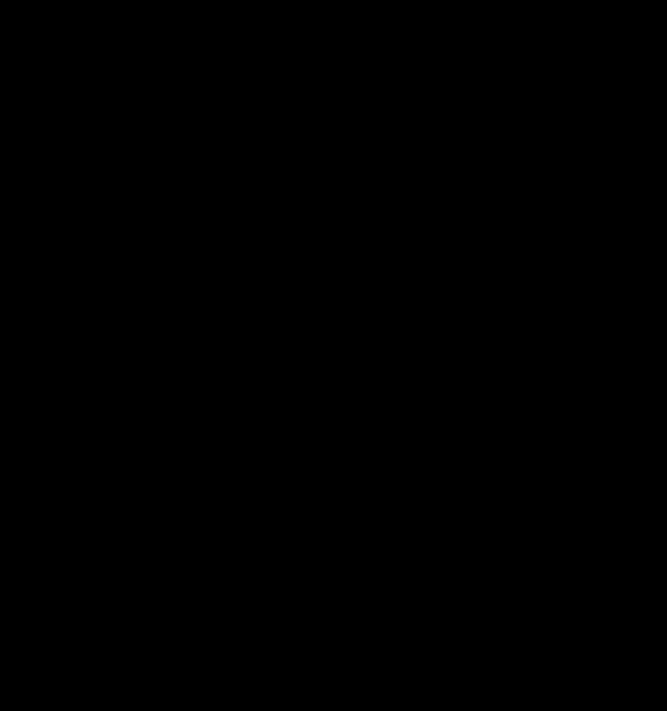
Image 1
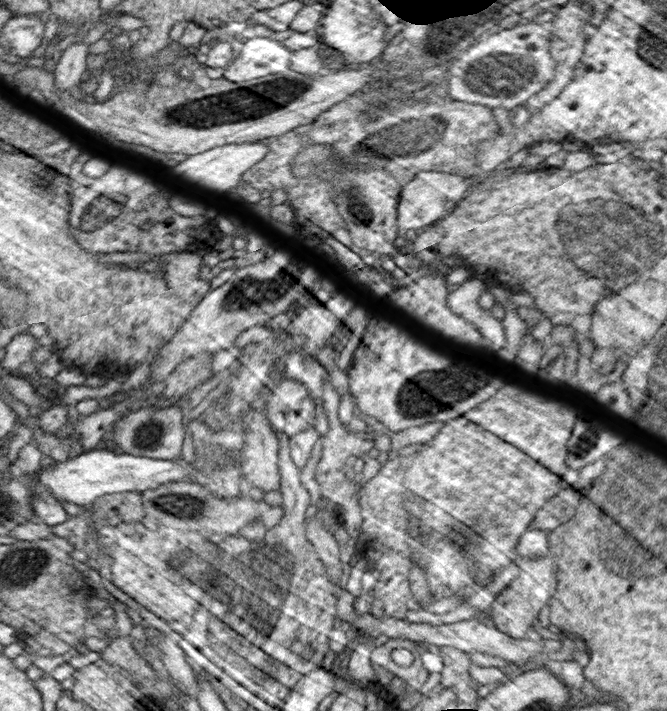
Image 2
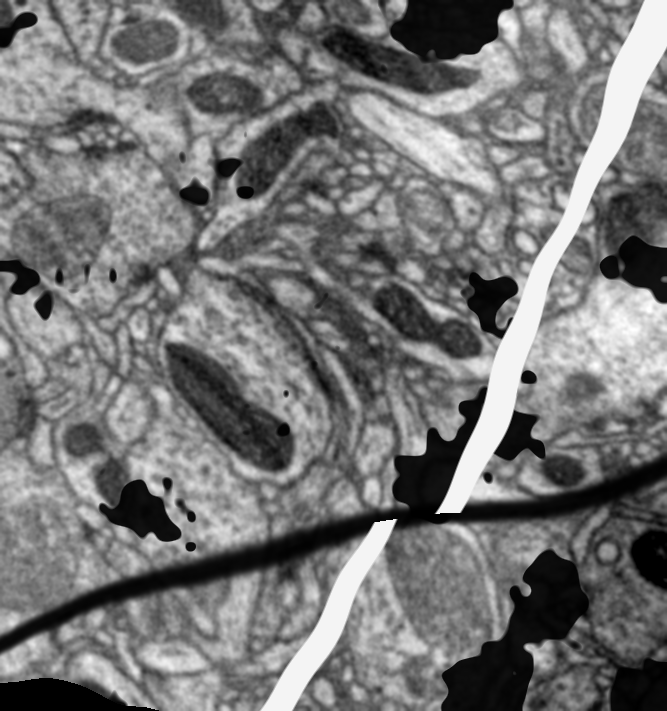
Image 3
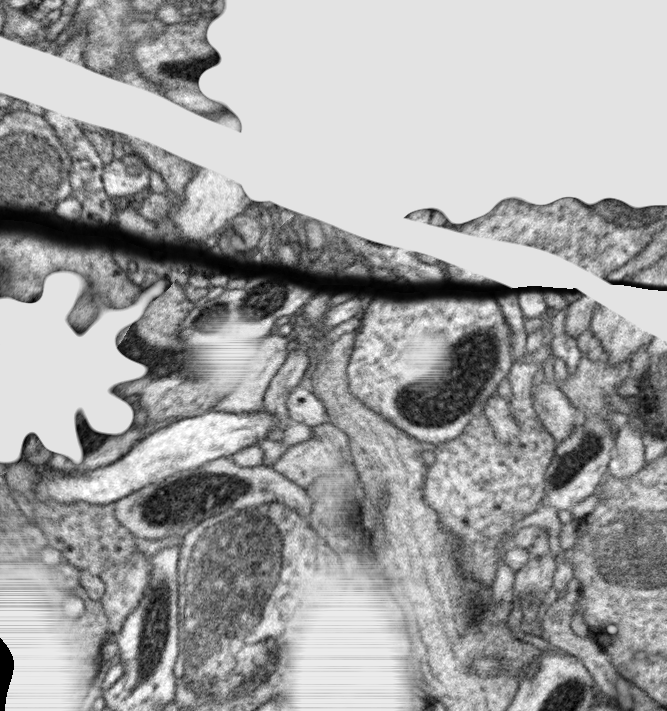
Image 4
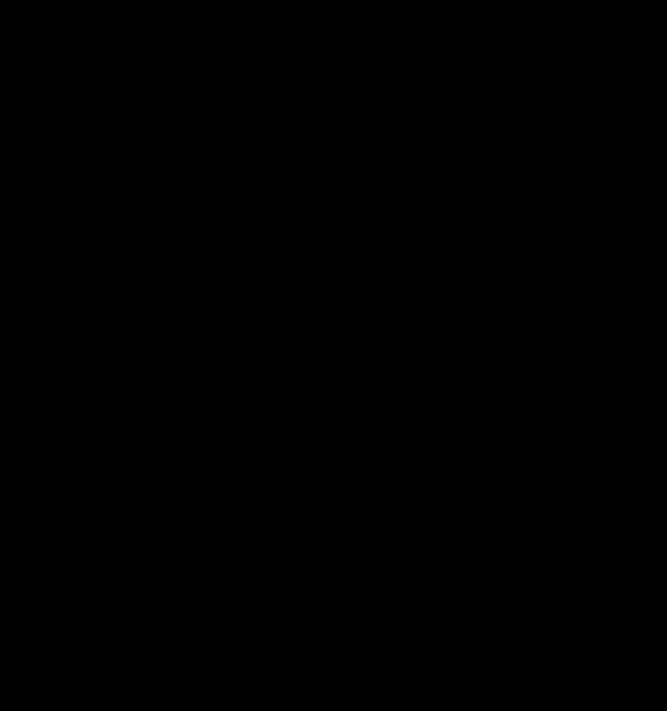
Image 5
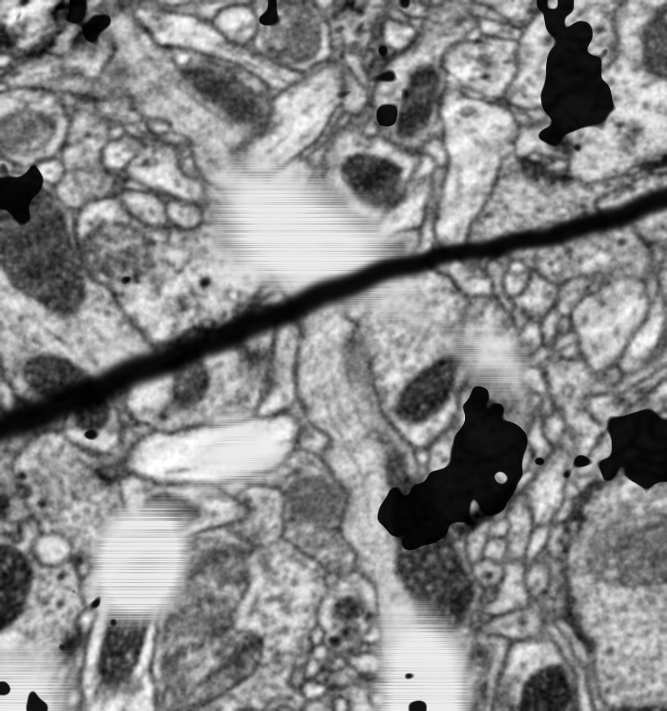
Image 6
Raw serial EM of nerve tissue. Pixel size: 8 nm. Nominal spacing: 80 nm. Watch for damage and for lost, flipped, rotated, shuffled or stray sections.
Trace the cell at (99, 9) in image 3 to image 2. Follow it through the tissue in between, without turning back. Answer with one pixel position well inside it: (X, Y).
(571, 29)

